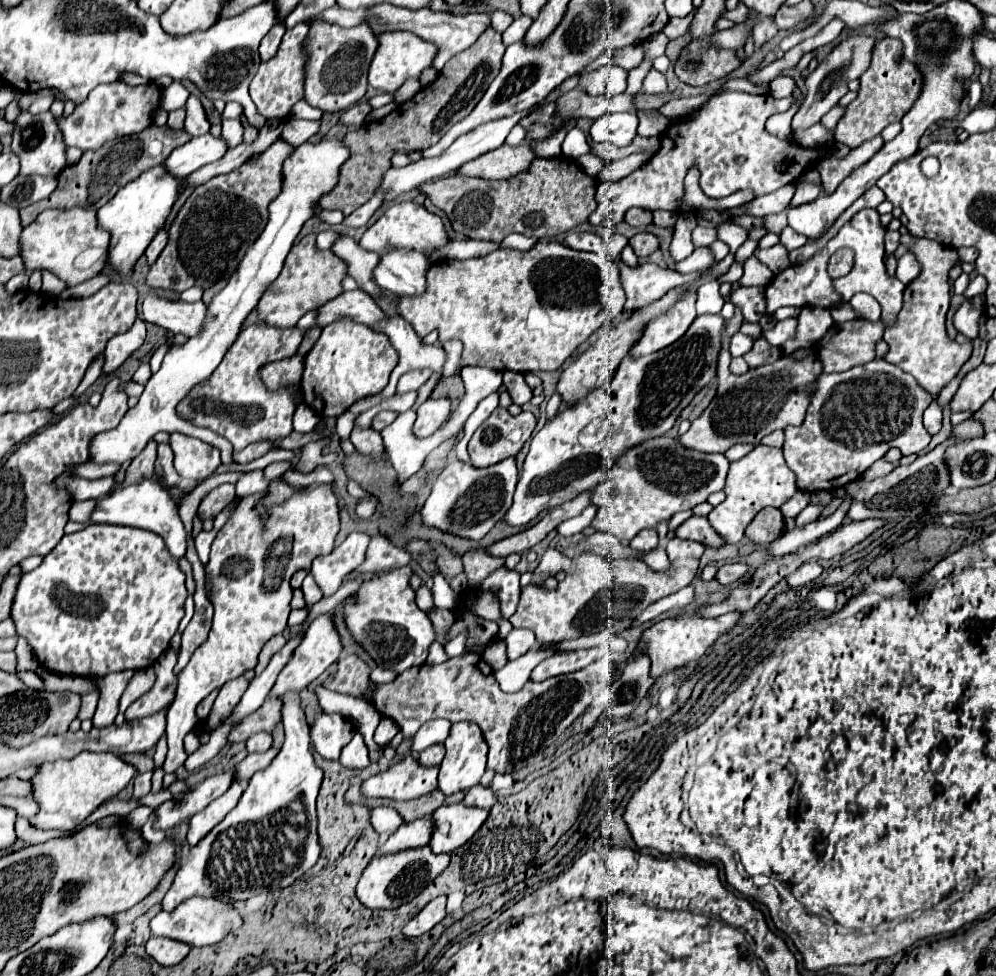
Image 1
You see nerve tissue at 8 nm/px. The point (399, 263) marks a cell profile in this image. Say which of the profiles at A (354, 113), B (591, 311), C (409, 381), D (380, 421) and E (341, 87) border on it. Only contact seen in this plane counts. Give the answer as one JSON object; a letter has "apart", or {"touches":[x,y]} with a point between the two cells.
{"A":"apart","B":{"touches":[424,289]},"C":"apart","D":"apart","E":"apart"}

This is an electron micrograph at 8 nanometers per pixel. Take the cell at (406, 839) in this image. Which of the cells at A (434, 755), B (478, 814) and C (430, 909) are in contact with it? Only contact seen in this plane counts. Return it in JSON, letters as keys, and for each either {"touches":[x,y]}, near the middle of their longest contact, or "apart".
{"A":"apart","B":{"touches":[433,828]},"C":"apart"}

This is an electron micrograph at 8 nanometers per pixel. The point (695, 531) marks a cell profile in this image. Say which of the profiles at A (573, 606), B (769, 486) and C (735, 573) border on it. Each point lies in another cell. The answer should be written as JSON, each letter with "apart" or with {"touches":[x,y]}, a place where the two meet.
{"A":{"touches":[692,541]},"B":{"touches":[715,530]},"C":"apart"}

